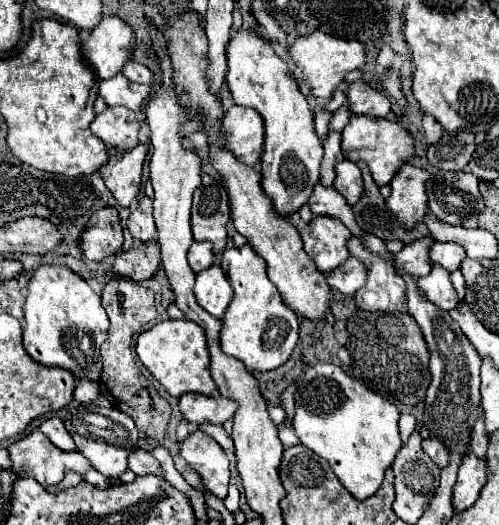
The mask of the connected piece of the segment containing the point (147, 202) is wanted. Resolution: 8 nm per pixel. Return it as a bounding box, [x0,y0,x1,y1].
[126,198,156,242]

